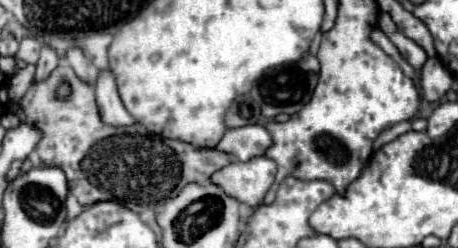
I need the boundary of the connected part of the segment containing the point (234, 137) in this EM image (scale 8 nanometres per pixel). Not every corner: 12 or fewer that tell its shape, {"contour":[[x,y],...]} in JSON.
{"contour":[[260,124],[226,130],[216,148],[246,162],[274,144]]}

